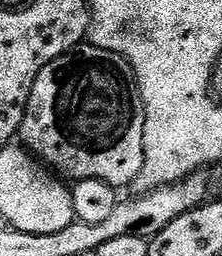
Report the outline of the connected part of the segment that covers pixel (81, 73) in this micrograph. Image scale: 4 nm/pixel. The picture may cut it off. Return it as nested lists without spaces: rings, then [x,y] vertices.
[[[90,43],[61,55],[37,75],[18,136],[44,166],[64,178],[101,179],[116,187],[134,186],[145,159],[145,111],[133,67],[121,55]]]

